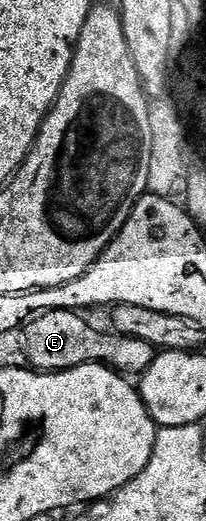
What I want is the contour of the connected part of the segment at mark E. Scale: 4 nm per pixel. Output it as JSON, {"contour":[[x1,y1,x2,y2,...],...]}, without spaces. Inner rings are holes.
{"contour":[[50,311,25,325,23,337,27,364,41,373,61,373,95,363,107,365,121,375,143,375,158,352,150,343,142,343,142,339,94,331,91,320,76,311]]}

